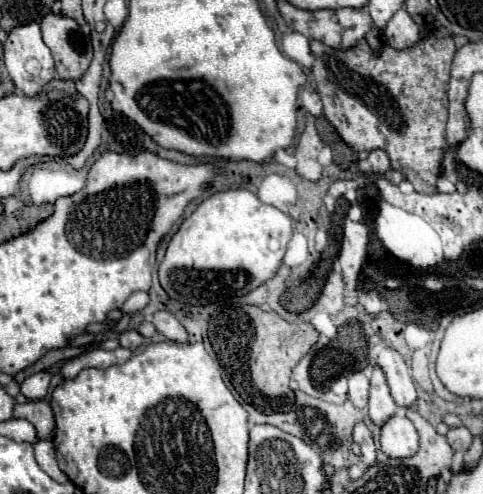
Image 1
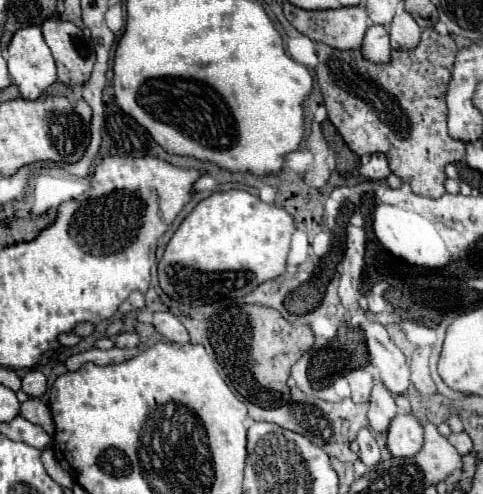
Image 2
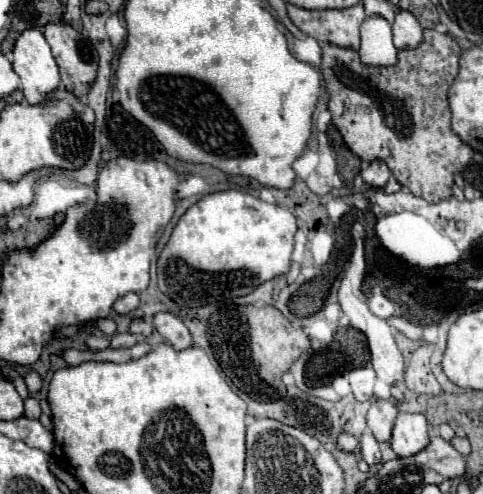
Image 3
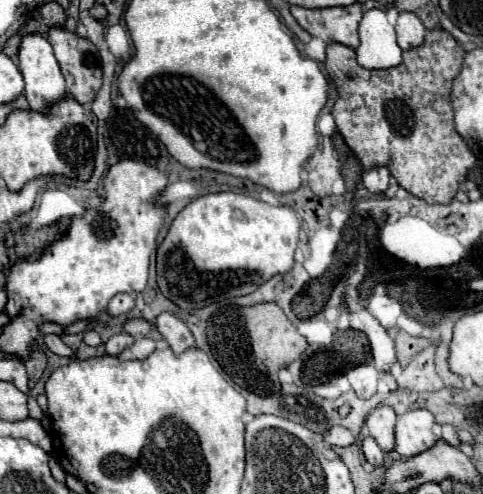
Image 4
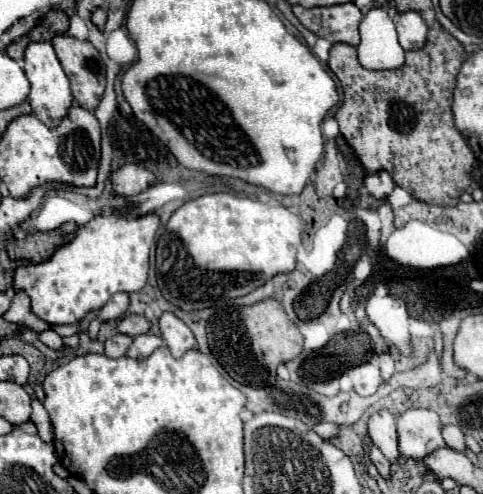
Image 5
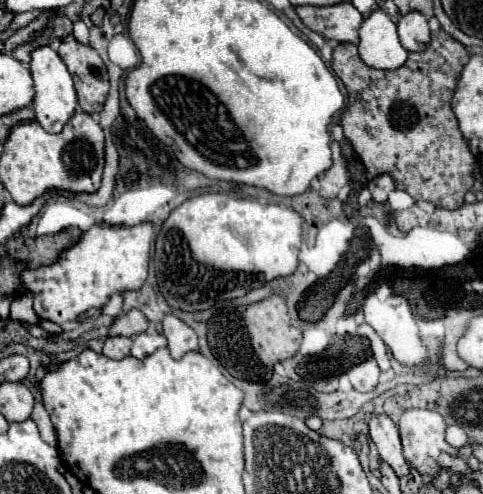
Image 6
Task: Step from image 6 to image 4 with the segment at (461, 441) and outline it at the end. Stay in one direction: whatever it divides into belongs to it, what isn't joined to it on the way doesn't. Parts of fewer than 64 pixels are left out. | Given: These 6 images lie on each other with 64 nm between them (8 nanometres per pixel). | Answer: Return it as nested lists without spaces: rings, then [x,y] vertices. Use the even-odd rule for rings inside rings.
[[[444,424],[444,426],[442,426],[442,430],[440,430],[440,436],[442,436],[442,440],[444,440],[444,442],[448,442],[448,444],[450,444],[450,446],[454,446],[454,448],[458,448],[458,446],[462,444],[454,426]]]

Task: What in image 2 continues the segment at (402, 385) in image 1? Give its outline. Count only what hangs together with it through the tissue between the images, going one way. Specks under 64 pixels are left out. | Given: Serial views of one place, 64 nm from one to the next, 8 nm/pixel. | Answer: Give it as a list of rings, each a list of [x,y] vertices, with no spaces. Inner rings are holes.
[[[366,320],[360,322],[360,328],[366,334],[370,364],[374,366],[376,376],[380,376],[380,380],[390,392],[406,392],[410,388],[410,370],[404,360],[404,354],[392,342],[386,326],[374,320]]]

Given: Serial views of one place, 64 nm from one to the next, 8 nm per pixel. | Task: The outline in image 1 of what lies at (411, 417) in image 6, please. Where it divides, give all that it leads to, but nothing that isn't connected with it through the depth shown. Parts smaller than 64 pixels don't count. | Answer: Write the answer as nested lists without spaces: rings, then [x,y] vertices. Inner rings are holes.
[[[396,414],[382,426],[380,444],[390,458],[414,456],[418,452],[418,430],[406,416]]]

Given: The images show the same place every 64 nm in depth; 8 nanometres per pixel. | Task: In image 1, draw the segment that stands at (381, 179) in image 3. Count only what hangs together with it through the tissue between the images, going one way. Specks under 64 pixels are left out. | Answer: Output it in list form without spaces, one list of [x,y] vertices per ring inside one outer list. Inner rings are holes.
[[[372,150],[368,152],[366,158],[358,162],[358,168],[360,172],[366,172],[366,174],[386,174],[390,170],[388,154],[384,150]]]

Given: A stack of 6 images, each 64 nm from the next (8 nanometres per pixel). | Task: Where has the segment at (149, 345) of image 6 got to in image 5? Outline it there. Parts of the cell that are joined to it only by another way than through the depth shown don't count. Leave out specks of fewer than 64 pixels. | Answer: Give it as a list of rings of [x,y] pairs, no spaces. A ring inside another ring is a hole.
[[[142,334],[134,338],[134,344],[128,350],[130,358],[148,358],[156,348],[160,348],[164,344],[164,340],[160,336],[154,334]]]

